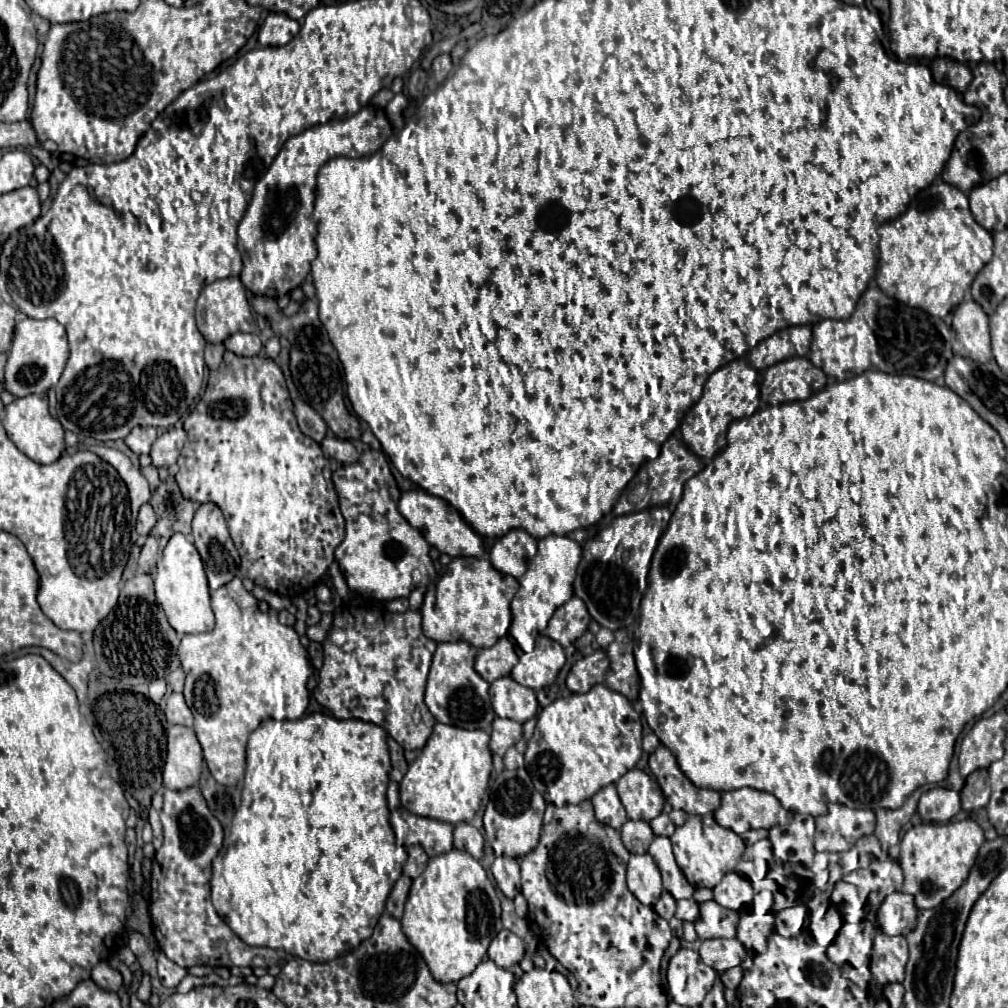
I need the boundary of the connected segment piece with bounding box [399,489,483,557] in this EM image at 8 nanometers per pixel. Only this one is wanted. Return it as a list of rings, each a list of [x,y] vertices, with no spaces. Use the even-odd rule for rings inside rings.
[[[413,489],[413,491],[403,491],[399,499],[399,511],[401,515],[409,521],[411,527],[419,529],[423,537],[427,537],[427,543],[437,547],[441,553],[447,553],[451,557],[481,557],[483,555],[483,543],[481,537],[467,525],[467,521],[461,517],[457,509],[451,509],[449,503],[443,499],[423,491],[423,489]]]

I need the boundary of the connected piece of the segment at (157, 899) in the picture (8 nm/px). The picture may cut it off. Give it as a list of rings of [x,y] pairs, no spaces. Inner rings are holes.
[[[191,785],[187,789],[163,791],[163,845],[155,853],[155,875],[151,891],[151,923],[153,935],[161,951],[181,967],[209,965],[209,967],[271,967],[279,957],[269,947],[251,947],[243,943],[229,925],[219,917],[211,903],[209,881],[211,863],[223,847],[223,827],[209,811],[201,789]]]

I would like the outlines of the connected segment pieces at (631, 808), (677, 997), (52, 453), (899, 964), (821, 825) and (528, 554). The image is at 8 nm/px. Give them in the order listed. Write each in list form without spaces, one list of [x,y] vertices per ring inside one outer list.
[[[641,769],[627,771],[615,785],[629,819],[651,821],[663,811],[665,799],[659,785]]]
[[[681,947],[669,961],[667,993],[679,1005],[697,1007],[703,1003],[711,985],[715,985],[715,977],[715,969],[705,965],[697,951]]]
[[[27,395],[23,399],[15,399],[13,403],[9,403],[5,407],[5,419],[3,425],[11,437],[11,441],[35,463],[41,465],[49,465],[55,463],[63,451],[65,451],[65,429],[59,423],[59,419],[55,419],[49,413],[49,399],[47,395]]]
[[[877,931],[873,939],[873,955],[871,963],[873,969],[877,967],[889,983],[903,983],[905,979],[905,965],[907,965],[907,941],[905,937],[889,937]]]
[[[829,803],[829,811],[815,819],[815,851],[849,851],[861,835],[875,831],[875,813]]]
[[[513,529],[493,545],[489,559],[495,569],[519,579],[527,571],[527,565],[535,557],[535,553],[537,541],[527,531]]]

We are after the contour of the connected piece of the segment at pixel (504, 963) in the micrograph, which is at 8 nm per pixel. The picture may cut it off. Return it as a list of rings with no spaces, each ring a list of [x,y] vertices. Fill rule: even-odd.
[[[501,931],[489,945],[489,951],[487,951],[487,957],[503,967],[503,969],[509,969],[511,965],[519,963],[525,955],[525,945],[523,945],[523,939],[519,939],[517,935],[513,935],[511,931]]]

